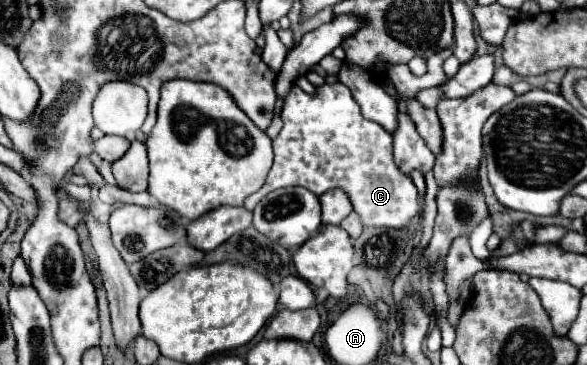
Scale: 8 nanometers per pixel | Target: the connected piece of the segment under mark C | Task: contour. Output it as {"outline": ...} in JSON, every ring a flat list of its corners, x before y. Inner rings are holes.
{"outline":[[324,83,318,87,316,95,292,87,280,117,284,127,272,141,274,165,266,183,246,199,246,209,252,211,256,203,274,189,300,185,308,187,314,195,336,187,342,189,364,227,404,229,410,225,412,217,420,213,418,191,412,179,402,175,392,161,392,135,362,117,348,87,342,83]]}

